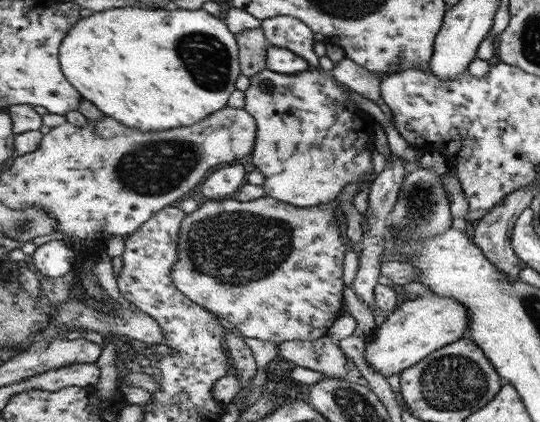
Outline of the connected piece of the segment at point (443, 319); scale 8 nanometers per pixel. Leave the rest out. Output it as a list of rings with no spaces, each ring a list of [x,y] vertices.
[[[428,293],[418,298],[407,300],[401,306],[389,313],[381,327],[376,327],[373,334],[366,341],[366,360],[385,377],[397,374],[425,359],[430,353],[441,349],[450,343],[466,336],[470,326],[468,307],[458,299],[441,297],[439,294]]]

